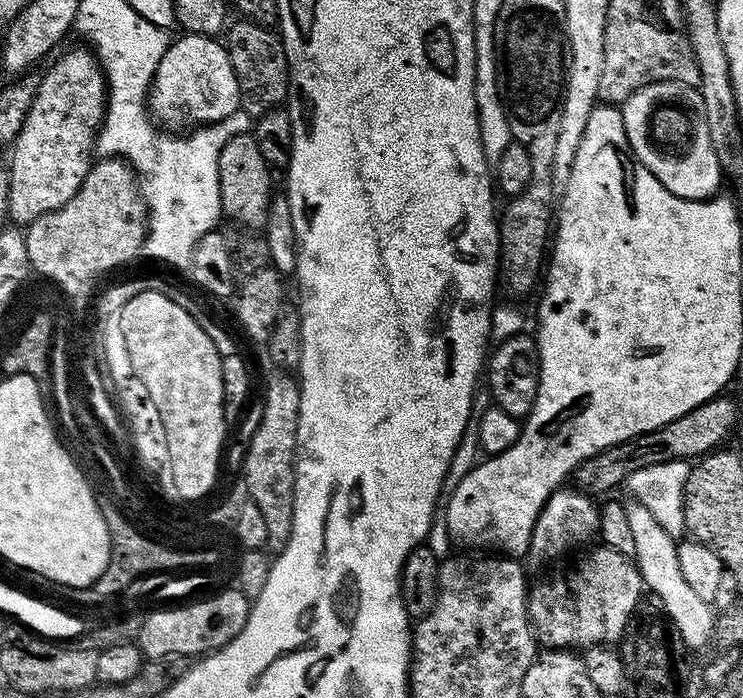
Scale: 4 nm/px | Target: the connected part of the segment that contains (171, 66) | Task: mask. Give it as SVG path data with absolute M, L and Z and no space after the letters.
M185 33L182 38L171 41L154 74L150 87L148 106L151 113L159 120L178 118L183 113L194 124L216 123L239 111L242 101L238 90L237 75L230 65L227 47L215 37Z

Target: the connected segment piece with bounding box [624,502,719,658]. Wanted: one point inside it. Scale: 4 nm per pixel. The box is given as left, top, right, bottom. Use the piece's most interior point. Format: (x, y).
(656, 558)

